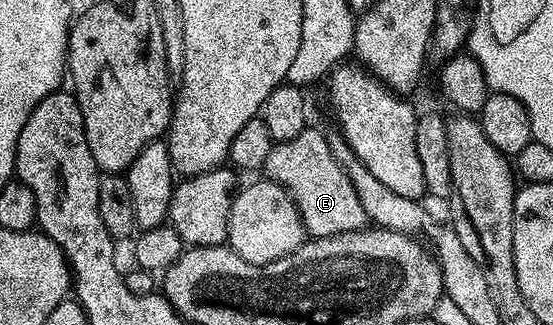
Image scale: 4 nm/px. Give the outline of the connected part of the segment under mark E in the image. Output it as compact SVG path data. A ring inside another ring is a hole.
M308 128L301 136L293 136L293 140L274 143L263 170L270 181L286 188L297 204L303 229L311 238L362 230L368 225L365 208L357 198L357 188L353 188L353 180L349 180L341 164L337 164L324 131Z

